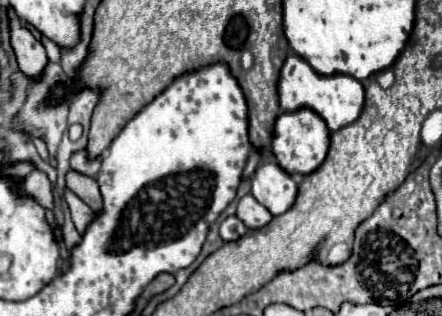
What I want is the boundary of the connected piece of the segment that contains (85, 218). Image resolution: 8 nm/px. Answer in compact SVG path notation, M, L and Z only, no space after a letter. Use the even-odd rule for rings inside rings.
M64 189L64 201L70 209L70 215L72 215L72 221L74 221L76 229L80 233L84 233L88 223L94 219L94 211L78 195L68 195L68 189Z

